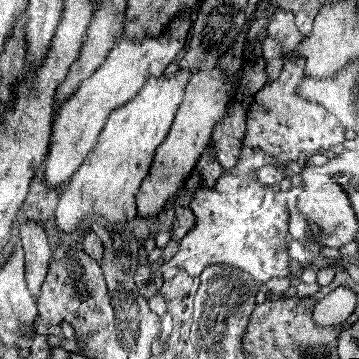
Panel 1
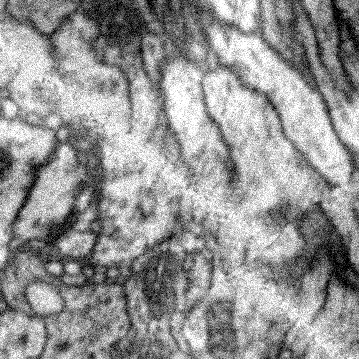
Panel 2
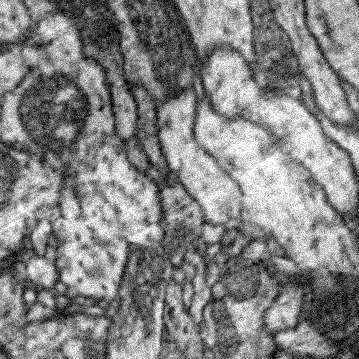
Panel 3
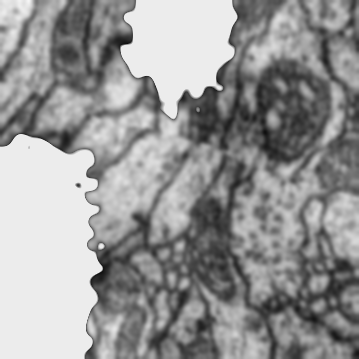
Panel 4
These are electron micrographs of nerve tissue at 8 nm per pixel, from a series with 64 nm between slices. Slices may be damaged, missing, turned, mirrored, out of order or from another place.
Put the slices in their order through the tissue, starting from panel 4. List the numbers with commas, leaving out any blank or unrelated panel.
4, 3, 2, 1

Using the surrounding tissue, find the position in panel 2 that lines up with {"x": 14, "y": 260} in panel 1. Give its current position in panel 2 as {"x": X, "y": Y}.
{"x": 342, "y": 274}

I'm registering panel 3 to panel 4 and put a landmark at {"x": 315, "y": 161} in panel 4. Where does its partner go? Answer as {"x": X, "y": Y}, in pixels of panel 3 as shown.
{"x": 25, "y": 161}

